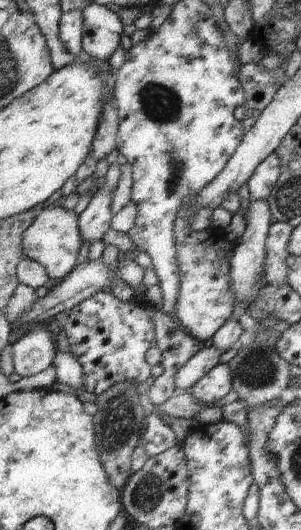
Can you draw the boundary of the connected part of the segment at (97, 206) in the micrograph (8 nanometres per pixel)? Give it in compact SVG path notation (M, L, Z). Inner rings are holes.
M118 163L110 165L108 177L106 177L106 187L92 199L90 207L80 215L80 233L86 243L96 243L102 241L104 235L110 231L110 221L114 217L112 213L112 193L120 185L122 169Z

